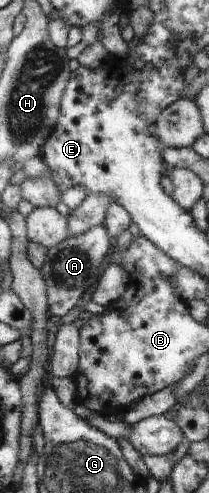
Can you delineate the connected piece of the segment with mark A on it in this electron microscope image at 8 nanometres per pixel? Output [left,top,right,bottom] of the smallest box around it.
[41,225,112,318]

